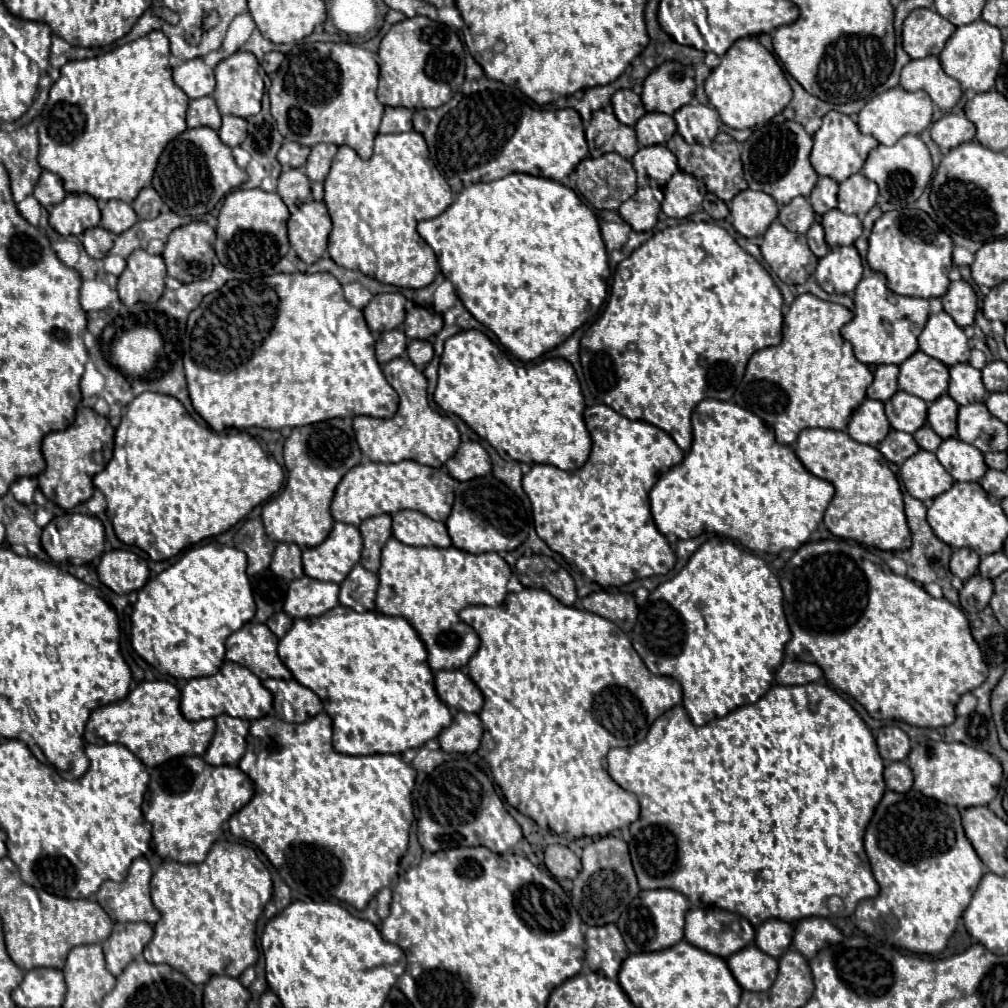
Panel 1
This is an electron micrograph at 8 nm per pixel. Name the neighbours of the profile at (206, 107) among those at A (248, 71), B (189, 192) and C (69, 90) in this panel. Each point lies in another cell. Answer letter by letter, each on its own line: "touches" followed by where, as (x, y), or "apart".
A: touches (216, 105)
B: touches (202, 126)
C: touches (186, 114)

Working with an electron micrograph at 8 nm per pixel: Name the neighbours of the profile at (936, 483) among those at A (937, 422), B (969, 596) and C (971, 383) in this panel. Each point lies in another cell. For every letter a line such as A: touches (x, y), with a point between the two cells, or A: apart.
A: apart
B: apart
C: apart

